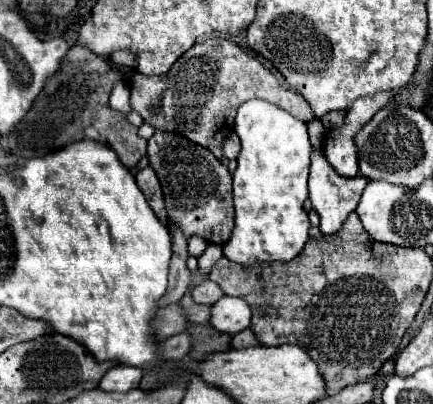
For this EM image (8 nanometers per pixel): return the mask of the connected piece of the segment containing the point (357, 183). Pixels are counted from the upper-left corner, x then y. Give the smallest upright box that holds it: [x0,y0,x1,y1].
[309,149,369,235]

